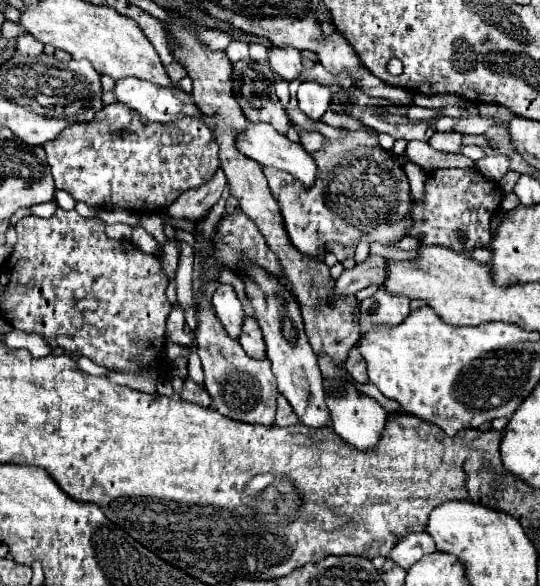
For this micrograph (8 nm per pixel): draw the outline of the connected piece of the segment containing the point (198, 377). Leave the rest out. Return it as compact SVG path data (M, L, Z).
M195 336L193 337L190 346L190 355L188 357L188 378L199 385L204 384L204 372L201 360L197 353L197 342Z

